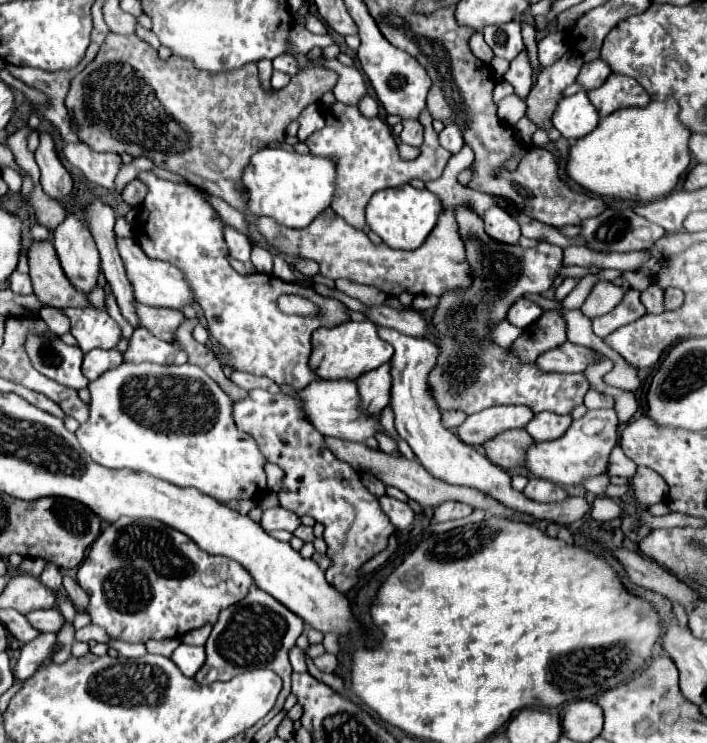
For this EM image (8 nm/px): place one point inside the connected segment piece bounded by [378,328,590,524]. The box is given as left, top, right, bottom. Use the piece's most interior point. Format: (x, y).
(416, 415)

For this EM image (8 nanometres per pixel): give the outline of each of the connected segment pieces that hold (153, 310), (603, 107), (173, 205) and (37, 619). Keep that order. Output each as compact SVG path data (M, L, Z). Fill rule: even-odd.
M134 302L134 304L136 304L134 310L140 320L140 328L150 330L150 334L154 334L156 338L160 338L164 342L174 342L176 326L184 320L184 314L180 310L144 306L138 302Z
M610 74L610 78L600 88L588 92L588 98L598 108L600 118L620 108L642 108L650 102L650 96L644 92L644 88L634 78L622 74Z
M140 172L138 178L148 184L148 196L144 200L144 206L142 206L144 214L142 214L142 208L140 208L138 226L134 228L134 234L138 232L138 236L142 236L142 234L148 236L150 242L140 242L140 246L150 258L164 260L164 262L174 264L182 270L186 282L190 284L190 290L192 290L196 302L200 304L200 308L206 316L206 328L208 328L210 336L226 348L226 352L230 356L230 366L234 370L240 370L240 372L266 376L272 382L276 382L278 386L288 384L296 390L300 390L300 388L308 386L312 380L316 380L316 374L308 366L308 358L310 358L310 350L312 350L310 336L312 336L314 330L318 330L322 326L334 328L334 326L340 326L342 322L348 322L350 320L348 308L336 298L328 298L328 296L318 294L314 288L302 288L298 284L284 282L284 280L280 280L272 274L250 274L250 276L238 274L228 264L228 246L224 242L224 222L218 216L218 212L208 204L206 194L202 190L198 190L192 184L156 178L152 172ZM280 294L304 296L320 308L320 314L314 316L314 318L282 314L276 306L276 300L278 300Z
M50 608L50 610L36 610L32 614L26 616L28 622L40 630L40 632L60 632L66 624L66 618L60 614L60 610L56 608Z

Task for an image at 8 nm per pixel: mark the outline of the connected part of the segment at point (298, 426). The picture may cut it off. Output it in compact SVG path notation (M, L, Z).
M252 390L246 400L234 404L234 422L240 430L256 438L268 462L284 470L284 484L278 492L280 506L298 516L312 516L326 526L324 540L332 562L326 570L326 580L340 592L352 590L360 580L362 564L380 554L388 546L388 536L394 532L392 522L380 510L378 498L366 490L360 474L352 466L340 462L324 448L324 436L300 414L294 398Z

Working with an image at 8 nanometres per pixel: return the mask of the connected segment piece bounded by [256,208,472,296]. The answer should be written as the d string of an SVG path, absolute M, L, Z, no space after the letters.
M332 208L316 216L308 228L294 230L276 226L272 218L258 218L256 228L278 252L318 262L320 274L326 272L328 278L348 278L358 284L378 284L386 294L392 292L392 296L398 296L400 292L442 296L452 290L464 290L472 284L472 268L466 262L464 242L452 210L444 210L438 216L438 224L434 226L432 234L418 250L413 251L394 250L386 244L372 244L362 230L348 226Z

